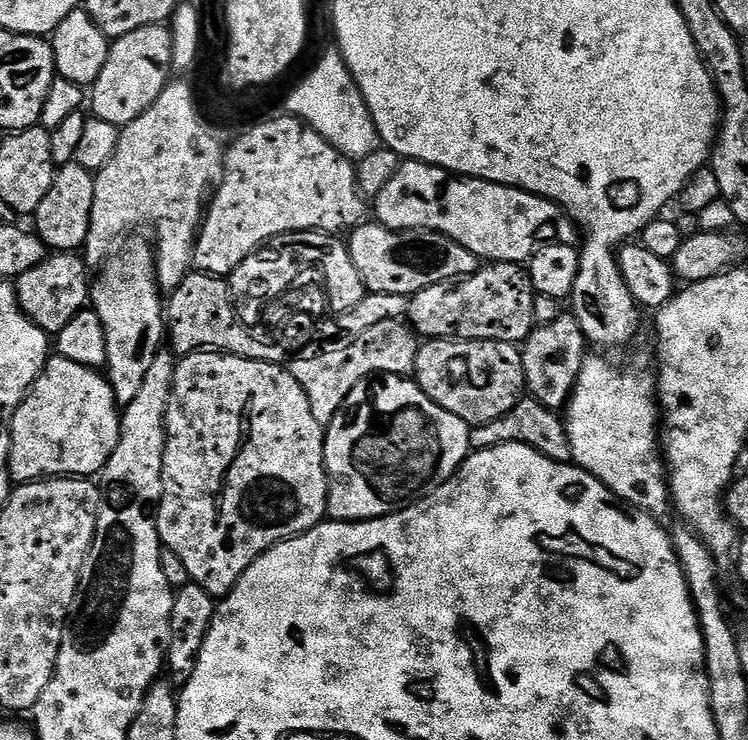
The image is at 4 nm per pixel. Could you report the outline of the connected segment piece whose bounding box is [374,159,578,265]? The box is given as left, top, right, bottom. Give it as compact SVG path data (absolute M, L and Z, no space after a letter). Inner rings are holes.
M405 159L398 174L374 197L375 219L392 228L395 232L440 232L446 238L466 246L484 262L498 264L519 264L531 260L536 249L542 244L576 244L578 229L576 221L565 214L560 205L544 196L535 196L521 188L511 188L505 184L495 184L489 180L476 180L473 176L457 176L439 168L437 164L424 164L420 160Z

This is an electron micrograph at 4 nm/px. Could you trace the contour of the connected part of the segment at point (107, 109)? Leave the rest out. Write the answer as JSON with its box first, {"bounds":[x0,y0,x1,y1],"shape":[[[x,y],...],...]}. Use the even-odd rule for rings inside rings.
{"bounds":[90,24,172,126],"shape":[[[164,24],[130,30],[130,34],[111,41],[106,66],[102,66],[102,74],[90,88],[91,115],[117,126],[134,122],[160,97],[172,71],[172,34]]]}

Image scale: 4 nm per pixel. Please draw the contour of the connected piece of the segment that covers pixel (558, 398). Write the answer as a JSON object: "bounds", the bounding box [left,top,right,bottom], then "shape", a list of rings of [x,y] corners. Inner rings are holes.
{"bounds":[520,314,586,410],"shape":[[[571,314],[543,324],[533,328],[522,344],[520,357],[524,367],[524,383],[531,399],[542,402],[542,406],[547,408],[560,410],[572,399],[578,374],[586,359],[586,341],[579,322]]]}

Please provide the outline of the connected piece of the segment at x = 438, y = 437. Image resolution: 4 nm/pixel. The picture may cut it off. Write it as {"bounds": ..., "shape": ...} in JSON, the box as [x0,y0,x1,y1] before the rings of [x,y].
{"bounds":[324,376,470,522],"shape":[[[367,376],[346,398],[346,402],[338,410],[338,414],[332,419],[332,423],[327,425],[324,433],[324,465],[328,471],[328,516],[336,522],[355,522],[358,520],[377,520],[383,516],[389,516],[391,512],[400,512],[413,504],[415,500],[422,499],[438,486],[442,486],[453,474],[459,470],[460,465],[468,459],[470,455],[470,445],[468,443],[468,433],[470,425],[462,418],[450,414],[442,406],[435,404],[425,392],[420,389],[420,385],[415,379],[403,376]]]}

